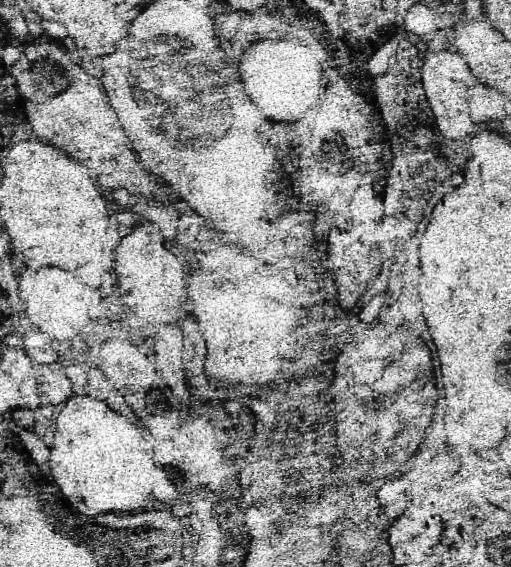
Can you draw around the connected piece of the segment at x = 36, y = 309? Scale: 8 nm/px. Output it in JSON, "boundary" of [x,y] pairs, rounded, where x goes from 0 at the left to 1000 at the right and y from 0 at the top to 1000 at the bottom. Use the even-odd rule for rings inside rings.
{"boundary":[[[86,474],[74,481],[47,481],[47,489],[35,499],[39,520],[51,538],[55,566],[78,580],[78,587],[94,598],[110,601],[137,601],[145,591],[153,591],[164,573],[172,570],[172,541],[192,538],[196,517],[168,510],[149,489],[121,474]]]}

